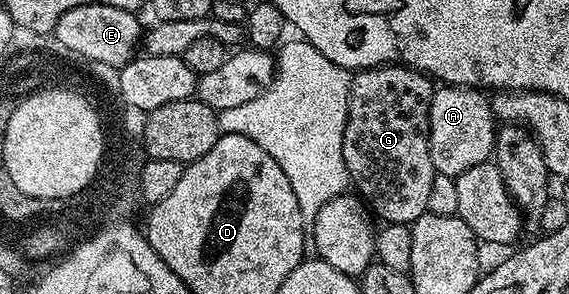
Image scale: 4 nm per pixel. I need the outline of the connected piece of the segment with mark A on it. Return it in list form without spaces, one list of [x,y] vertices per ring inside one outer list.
[[[456,86],[438,87],[429,107],[429,149],[434,173],[456,178],[463,174],[463,170],[486,163],[494,155],[497,130],[493,105],[484,91]]]

